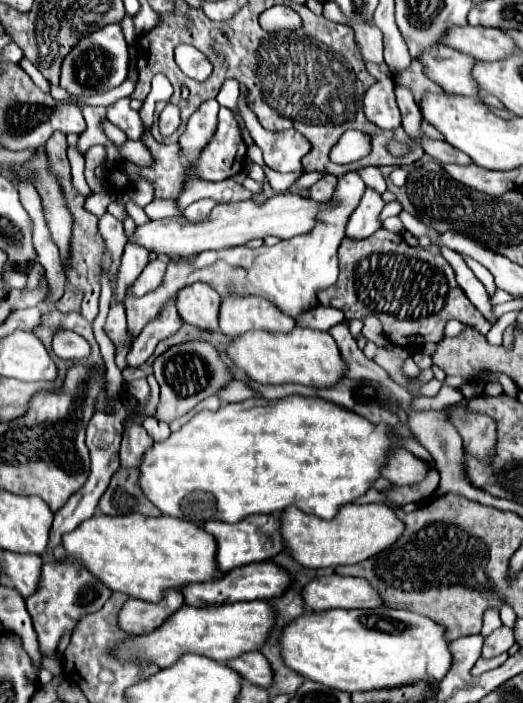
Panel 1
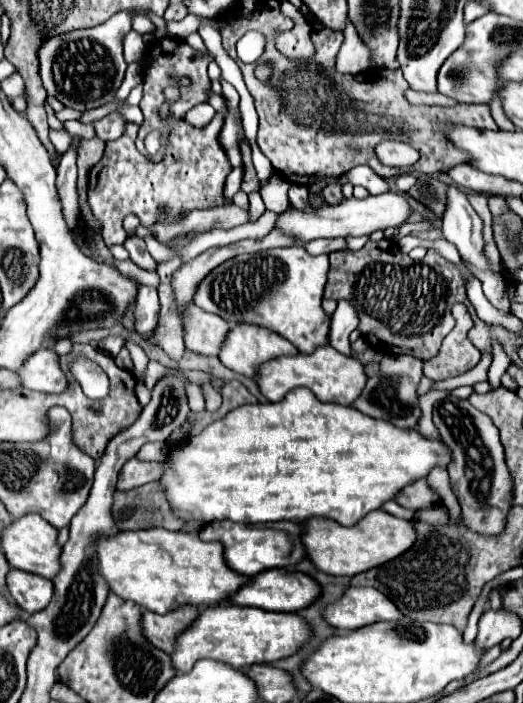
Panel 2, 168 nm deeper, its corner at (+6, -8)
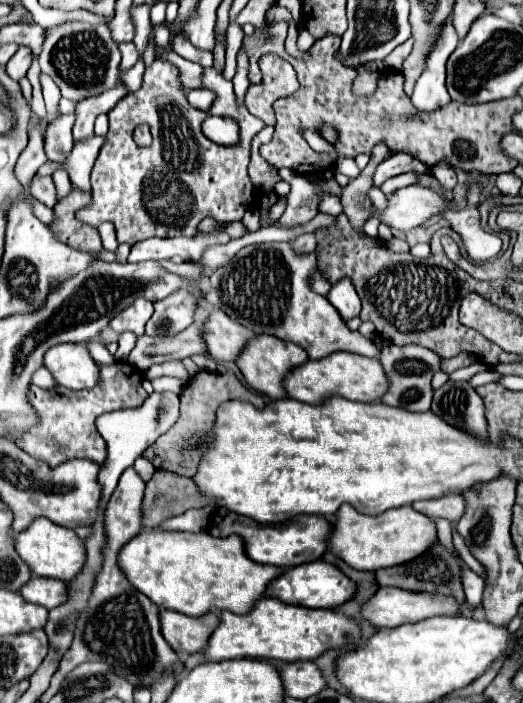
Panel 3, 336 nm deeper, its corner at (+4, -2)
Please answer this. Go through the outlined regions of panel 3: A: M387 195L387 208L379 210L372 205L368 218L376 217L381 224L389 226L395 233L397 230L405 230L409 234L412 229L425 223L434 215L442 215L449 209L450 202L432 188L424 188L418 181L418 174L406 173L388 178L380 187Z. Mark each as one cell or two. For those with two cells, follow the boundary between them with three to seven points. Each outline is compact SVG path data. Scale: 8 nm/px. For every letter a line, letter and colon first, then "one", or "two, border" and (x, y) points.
A: two, border (418, 182), (400, 187), (387, 196)

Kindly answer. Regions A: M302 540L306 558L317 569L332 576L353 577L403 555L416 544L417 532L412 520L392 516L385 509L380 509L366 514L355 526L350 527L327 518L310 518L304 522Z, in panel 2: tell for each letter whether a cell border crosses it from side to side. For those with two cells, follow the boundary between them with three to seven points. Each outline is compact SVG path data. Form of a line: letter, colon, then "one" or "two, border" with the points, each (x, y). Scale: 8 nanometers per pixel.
A: one

